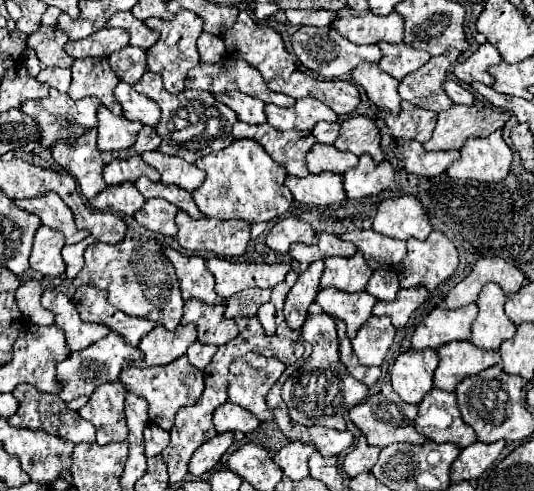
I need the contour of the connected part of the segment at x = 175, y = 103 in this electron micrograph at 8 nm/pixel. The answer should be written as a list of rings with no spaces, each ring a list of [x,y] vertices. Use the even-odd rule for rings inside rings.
[[[146,71],[142,75],[142,79],[134,85],[134,89],[146,97],[150,97],[152,101],[158,103],[158,107],[162,109],[162,117],[160,123],[156,125],[158,135],[162,137],[162,145],[160,145],[160,153],[164,155],[176,155],[182,157],[188,163],[196,163],[198,159],[202,159],[204,155],[216,153],[224,147],[228,147],[234,137],[232,137],[232,125],[238,121],[236,115],[230,111],[230,107],[222,105],[220,101],[216,101],[212,97],[212,93],[208,91],[182,91],[178,95],[172,95],[164,89],[162,85],[162,75]],[[196,135],[196,141],[188,141]],[[208,135],[208,137],[202,137]]]

